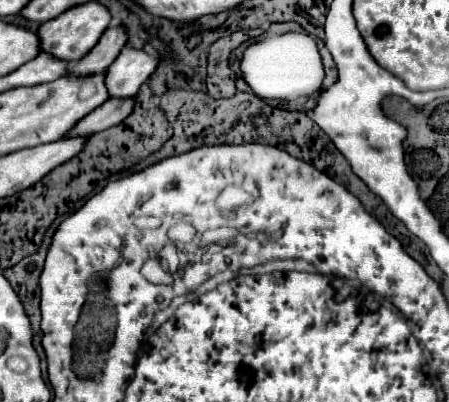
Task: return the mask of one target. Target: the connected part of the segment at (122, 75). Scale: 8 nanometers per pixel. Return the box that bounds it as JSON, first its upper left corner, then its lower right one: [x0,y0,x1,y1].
[106,46,158,98]

